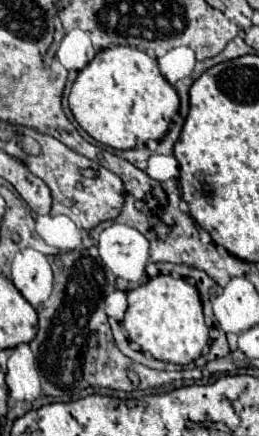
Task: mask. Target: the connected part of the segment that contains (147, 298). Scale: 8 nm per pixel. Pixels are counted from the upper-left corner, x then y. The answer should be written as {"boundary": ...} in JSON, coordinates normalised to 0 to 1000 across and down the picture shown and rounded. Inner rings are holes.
{"boundary":[[[610,631],[571,649],[494,667],[494,713],[471,736],[502,782],[533,787],[556,810],[587,810],[618,828],[718,837],[772,819],[803,787],[803,750],[788,741],[780,681],[718,640]]]}

